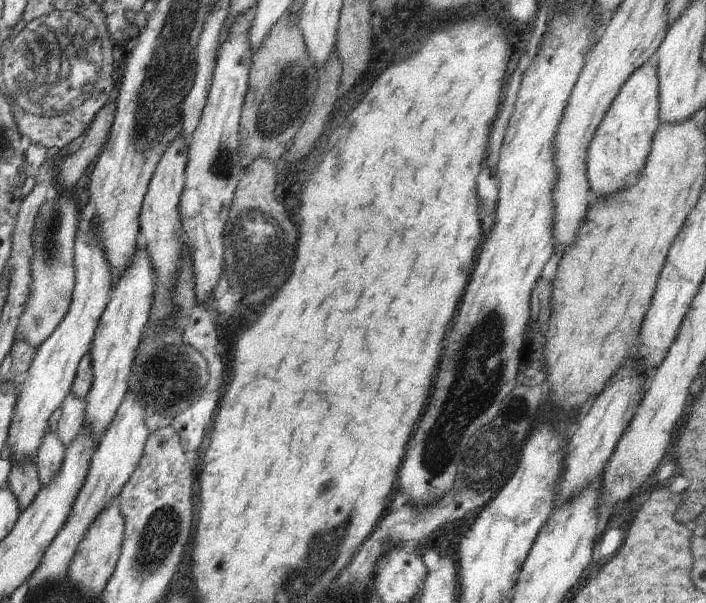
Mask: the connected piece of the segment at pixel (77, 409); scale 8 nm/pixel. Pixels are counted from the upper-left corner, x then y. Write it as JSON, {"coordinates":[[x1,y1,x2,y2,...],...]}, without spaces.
{"coordinates":[[72,391,62,401,60,410,62,410,62,416,56,424,54,424,54,430,60,437,64,448,68,448,74,438,82,432,84,428,84,412,86,412,86,401,76,398]]}

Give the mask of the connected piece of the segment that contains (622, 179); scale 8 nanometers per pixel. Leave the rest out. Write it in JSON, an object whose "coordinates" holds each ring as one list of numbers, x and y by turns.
{"coordinates":[[648,63,640,66,622,85,594,132,586,157,586,178,593,196,604,198,606,194,616,192,616,188,624,188,644,170,660,123,659,82,654,66]]}

